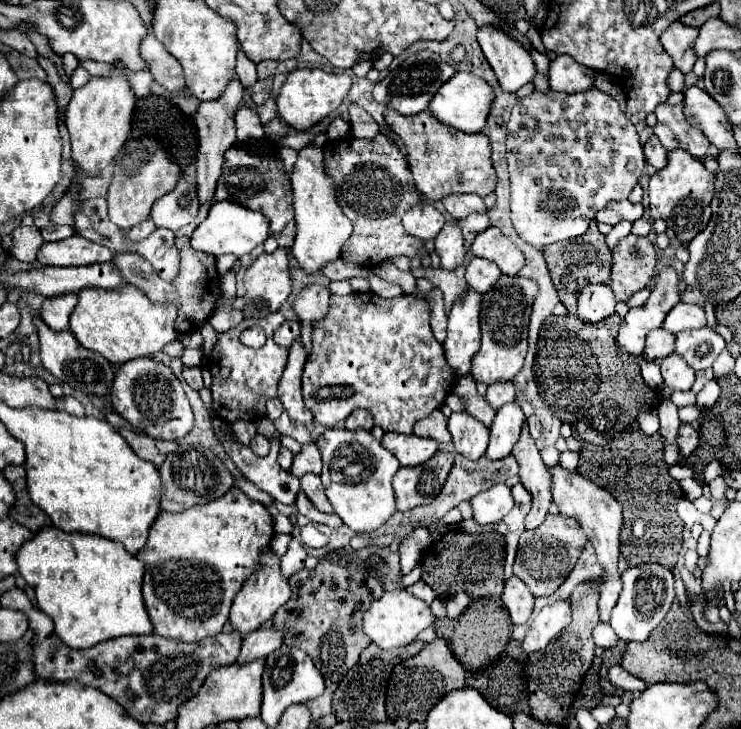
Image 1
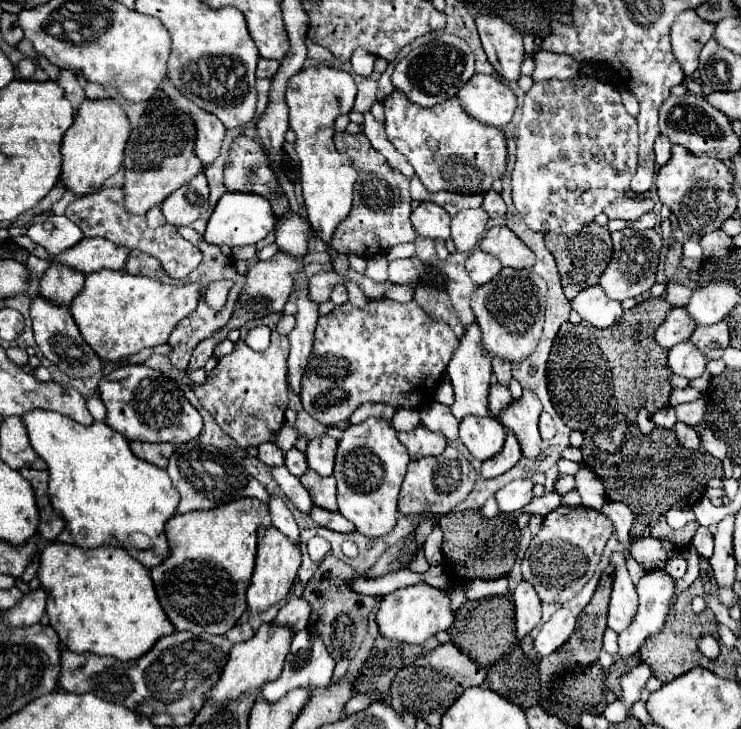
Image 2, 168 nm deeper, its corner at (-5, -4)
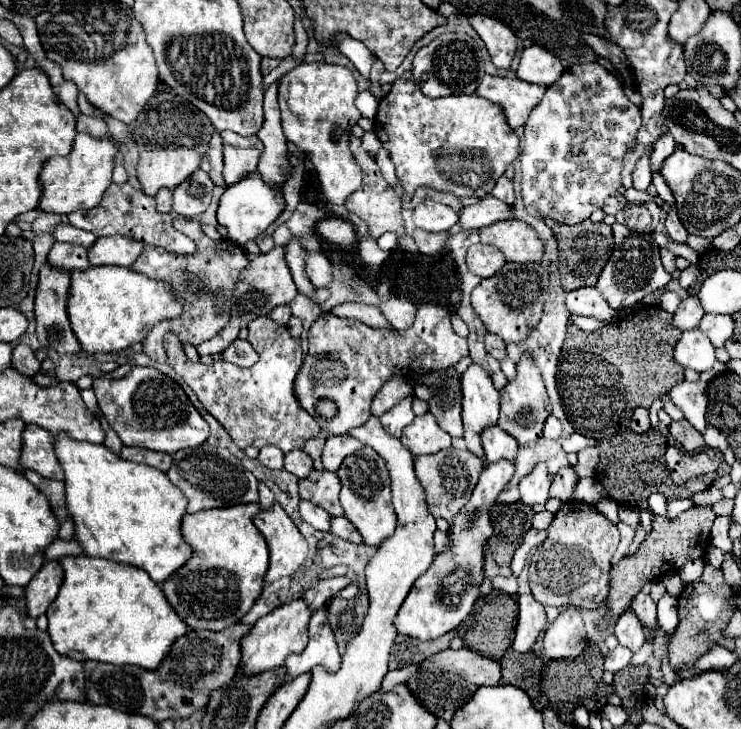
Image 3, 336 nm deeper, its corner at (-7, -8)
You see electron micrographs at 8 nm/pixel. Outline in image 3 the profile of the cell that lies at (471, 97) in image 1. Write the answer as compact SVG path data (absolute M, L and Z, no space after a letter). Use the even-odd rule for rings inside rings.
M484 75L476 89L476 95L500 105L508 125L512 129L518 129L526 123L530 111L540 103L544 91L546 87L532 85L522 79Z

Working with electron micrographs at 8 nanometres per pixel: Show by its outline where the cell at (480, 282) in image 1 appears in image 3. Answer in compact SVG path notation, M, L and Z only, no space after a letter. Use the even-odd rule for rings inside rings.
M472 245L466 253L466 265L468 269L478 275L480 279L488 279L492 277L496 271L500 271L500 267L506 263L504 255L490 245Z

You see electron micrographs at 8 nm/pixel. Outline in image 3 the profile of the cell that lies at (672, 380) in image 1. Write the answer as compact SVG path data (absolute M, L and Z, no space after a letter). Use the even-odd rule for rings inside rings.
M700 329L686 331L674 347L674 361L684 369L704 373L716 363L714 345L710 343L710 339L706 339L706 335Z

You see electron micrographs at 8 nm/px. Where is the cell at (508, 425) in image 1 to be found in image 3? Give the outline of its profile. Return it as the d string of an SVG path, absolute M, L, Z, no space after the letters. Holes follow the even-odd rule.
M496 461L486 465L478 485L472 491L470 503L462 507L462 511L454 517L454 533L448 533L454 549L444 555L436 555L430 569L414 583L408 597L404 599L394 627L400 635L410 635L414 639L430 641L452 629L456 629L472 611L474 601L478 599L478 585L482 583L482 549L492 535L492 525L488 519L488 509L496 503L500 491L508 485L516 471L514 461Z

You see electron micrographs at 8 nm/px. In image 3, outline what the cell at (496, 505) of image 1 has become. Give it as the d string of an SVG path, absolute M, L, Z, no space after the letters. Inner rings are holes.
M540 463L530 475L526 475L520 483L518 483L518 491L520 491L520 501L524 505L544 505L548 501L548 487L550 487L550 479L548 479L548 469L544 463Z

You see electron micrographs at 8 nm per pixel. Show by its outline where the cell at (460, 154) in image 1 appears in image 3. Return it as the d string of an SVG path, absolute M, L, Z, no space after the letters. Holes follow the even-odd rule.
M410 71L398 77L392 83L390 93L380 99L380 107L374 121L374 131L382 145L388 149L390 159L396 165L398 179L402 181L404 191L408 195L412 195L420 185L426 185L436 191L452 193L456 197L486 197L496 185L496 179L502 177L506 167L518 157L518 135L506 123L500 107L496 107L494 103L486 103L486 99L478 95L428 99L422 95L418 83L412 81Z

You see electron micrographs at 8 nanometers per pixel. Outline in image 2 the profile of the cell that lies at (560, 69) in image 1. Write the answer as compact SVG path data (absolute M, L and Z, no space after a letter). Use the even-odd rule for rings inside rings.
M536 47L532 51L534 61L534 73L532 81L546 81L546 79L570 79L580 71L580 63L574 61L570 55L560 55L552 51L544 51L542 47Z

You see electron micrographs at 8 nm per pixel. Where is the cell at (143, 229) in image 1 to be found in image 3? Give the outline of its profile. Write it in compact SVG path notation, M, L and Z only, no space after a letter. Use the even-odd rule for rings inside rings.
M162 189L162 191L158 191L158 195L156 195L154 199L156 199L156 207L158 207L158 211L162 211L162 213L170 213L170 205L172 205L172 191L170 191L170 189Z

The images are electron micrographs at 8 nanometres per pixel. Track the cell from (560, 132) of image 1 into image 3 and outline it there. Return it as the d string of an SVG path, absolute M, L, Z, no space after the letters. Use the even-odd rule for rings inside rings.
M598 63L574 65L556 83L552 83L542 101L532 109L524 125L522 163L522 201L530 215L538 219L554 219L562 225L578 225L596 209L604 207L610 195L622 187L622 167L628 143L636 139L640 129L640 109L628 101L622 83Z

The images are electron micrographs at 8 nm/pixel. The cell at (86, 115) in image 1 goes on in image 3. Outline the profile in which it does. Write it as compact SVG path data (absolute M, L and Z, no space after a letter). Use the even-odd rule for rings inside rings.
M78 133L72 145L72 151L64 157L54 155L44 163L44 169L40 173L40 181L44 185L40 209L48 213L72 213L78 209L92 209L102 201L104 191L112 183L112 171L114 171L114 157L118 153L118 147L114 147L114 139L110 139L110 133L104 137L92 137L90 133Z

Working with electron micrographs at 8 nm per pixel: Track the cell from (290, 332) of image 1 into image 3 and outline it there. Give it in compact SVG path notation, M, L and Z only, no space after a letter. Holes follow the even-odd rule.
M280 305L280 307L276 307L276 309L270 313L270 317L272 317L278 325L288 325L292 313L290 313L290 307L288 307L288 305Z

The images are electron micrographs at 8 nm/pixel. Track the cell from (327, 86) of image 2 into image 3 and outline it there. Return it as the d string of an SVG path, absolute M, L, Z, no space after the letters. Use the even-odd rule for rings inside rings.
M300 63L280 79L278 103L282 111L282 131L288 141L292 141L300 151L308 153L308 159L318 175L322 199L328 205L344 205L346 199L362 185L362 169L358 167L352 151L348 149L350 127L356 125L356 121L360 119L360 113L354 107L356 95L358 95L358 87L354 75L346 67L338 67L338 65Z

